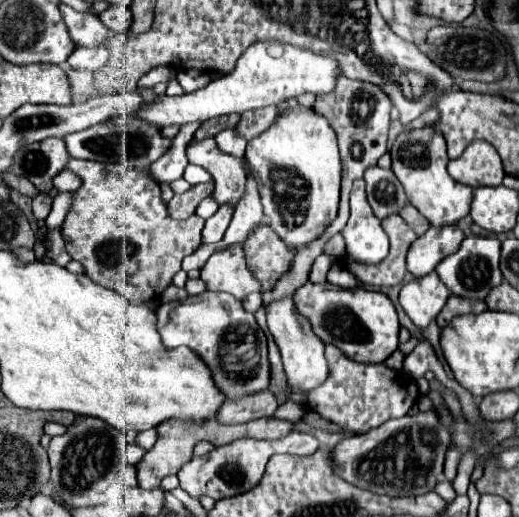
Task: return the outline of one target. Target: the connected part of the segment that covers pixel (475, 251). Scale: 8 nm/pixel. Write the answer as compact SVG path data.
M469 235L459 245L459 251L447 255L435 269L453 295L469 299L485 299L485 295L503 281L503 275L499 271L499 251L501 251L501 241L497 237Z

